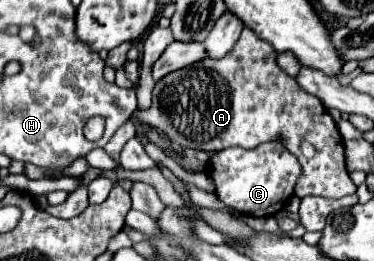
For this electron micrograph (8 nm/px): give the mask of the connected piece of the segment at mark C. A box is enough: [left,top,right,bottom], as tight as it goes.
[208,140,300,216]

